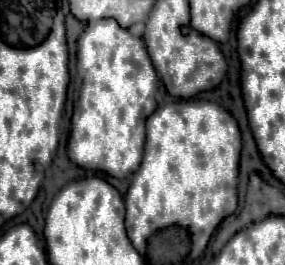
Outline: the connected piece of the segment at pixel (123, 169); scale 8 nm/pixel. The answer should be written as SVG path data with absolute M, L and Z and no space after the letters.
M114 18L98 20L78 38L76 70L80 87L74 102L68 158L74 166L128 178L142 160L144 124L156 110L156 70L142 38L120 28Z

